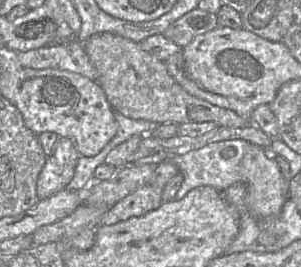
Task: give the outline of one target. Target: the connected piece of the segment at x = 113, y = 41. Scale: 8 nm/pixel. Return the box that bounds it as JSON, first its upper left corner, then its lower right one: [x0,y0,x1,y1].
[84,32,246,128]

